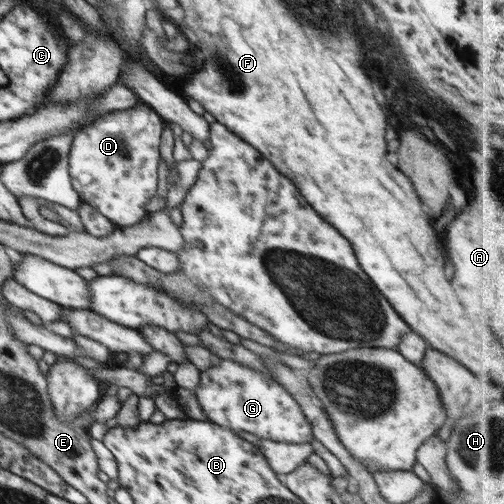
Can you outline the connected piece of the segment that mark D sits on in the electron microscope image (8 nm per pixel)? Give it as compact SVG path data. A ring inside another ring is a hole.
M144 102L124 111L106 113L76 131L69 156L69 175L81 200L96 208L117 228L135 225L146 217L146 203L157 194L159 152L164 120Z

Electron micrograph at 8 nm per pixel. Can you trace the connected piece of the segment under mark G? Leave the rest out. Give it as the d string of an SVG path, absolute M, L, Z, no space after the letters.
M220 360L220 364L200 370L200 380L194 393L212 423L232 431L244 430L258 438L289 442L292 444L310 443L313 432L310 421L296 399L271 376L256 372L254 368L238 364L234 360Z

